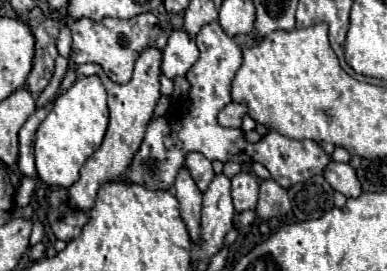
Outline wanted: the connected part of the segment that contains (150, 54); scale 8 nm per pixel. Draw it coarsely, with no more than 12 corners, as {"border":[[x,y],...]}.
{"border":[[162,49],[140,53],[126,85],[96,63],[78,69],[106,87],[110,125],[68,189],[92,209],[98,187],[126,175],[160,93]]}

